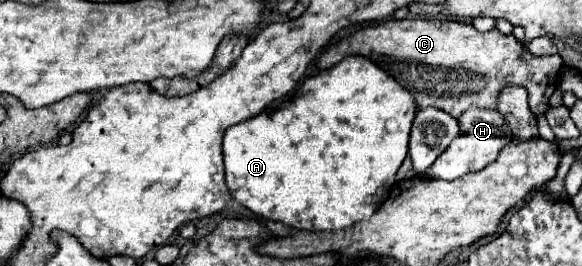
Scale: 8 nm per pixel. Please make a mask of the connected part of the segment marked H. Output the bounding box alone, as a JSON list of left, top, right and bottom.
[424,108,512,180]

